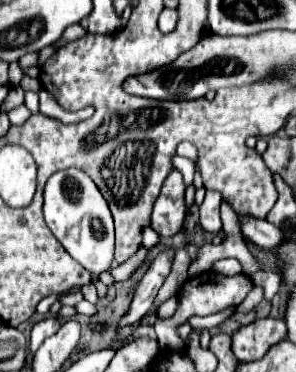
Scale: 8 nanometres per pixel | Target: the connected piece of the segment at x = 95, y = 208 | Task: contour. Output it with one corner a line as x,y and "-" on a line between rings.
80,169
58,171
44,189
44,219
62,247
92,275
110,269
114,259
114,221
106,199
94,181

